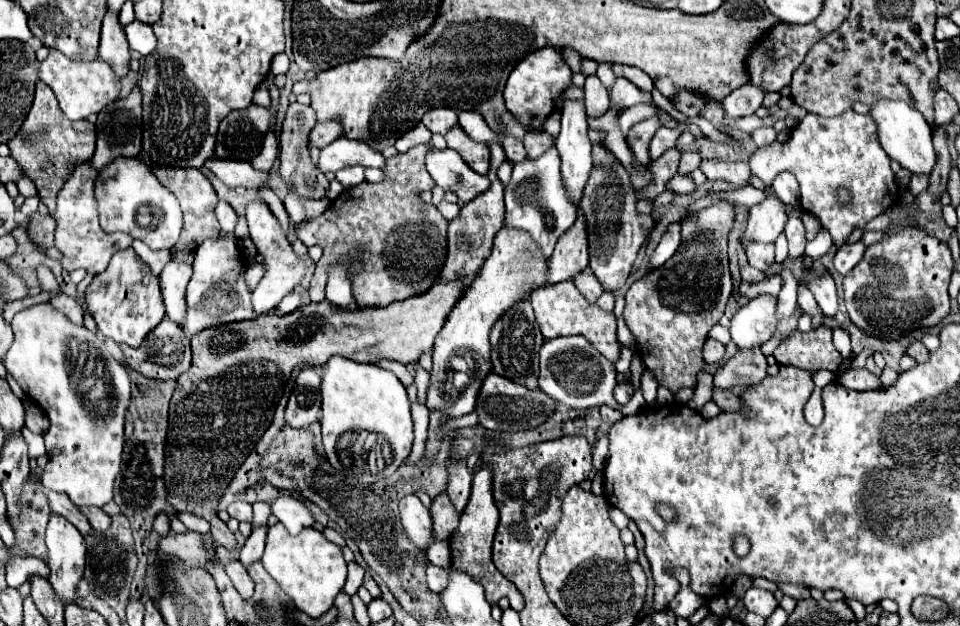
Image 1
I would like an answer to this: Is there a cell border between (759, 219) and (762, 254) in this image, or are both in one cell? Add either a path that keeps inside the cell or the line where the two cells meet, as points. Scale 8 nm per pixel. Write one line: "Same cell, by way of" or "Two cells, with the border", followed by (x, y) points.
Two cells, with the border (746, 250), (747, 246), (751, 244), (774, 244)

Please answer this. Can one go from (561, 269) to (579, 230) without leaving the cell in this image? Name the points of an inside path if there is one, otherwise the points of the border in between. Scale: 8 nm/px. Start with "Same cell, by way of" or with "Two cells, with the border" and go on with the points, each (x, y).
Same cell, by way of (564, 249)

